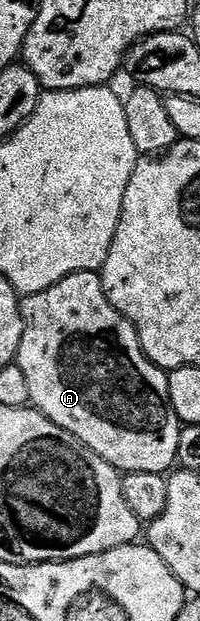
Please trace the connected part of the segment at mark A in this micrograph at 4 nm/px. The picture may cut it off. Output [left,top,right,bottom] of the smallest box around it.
[16,272,184,473]

